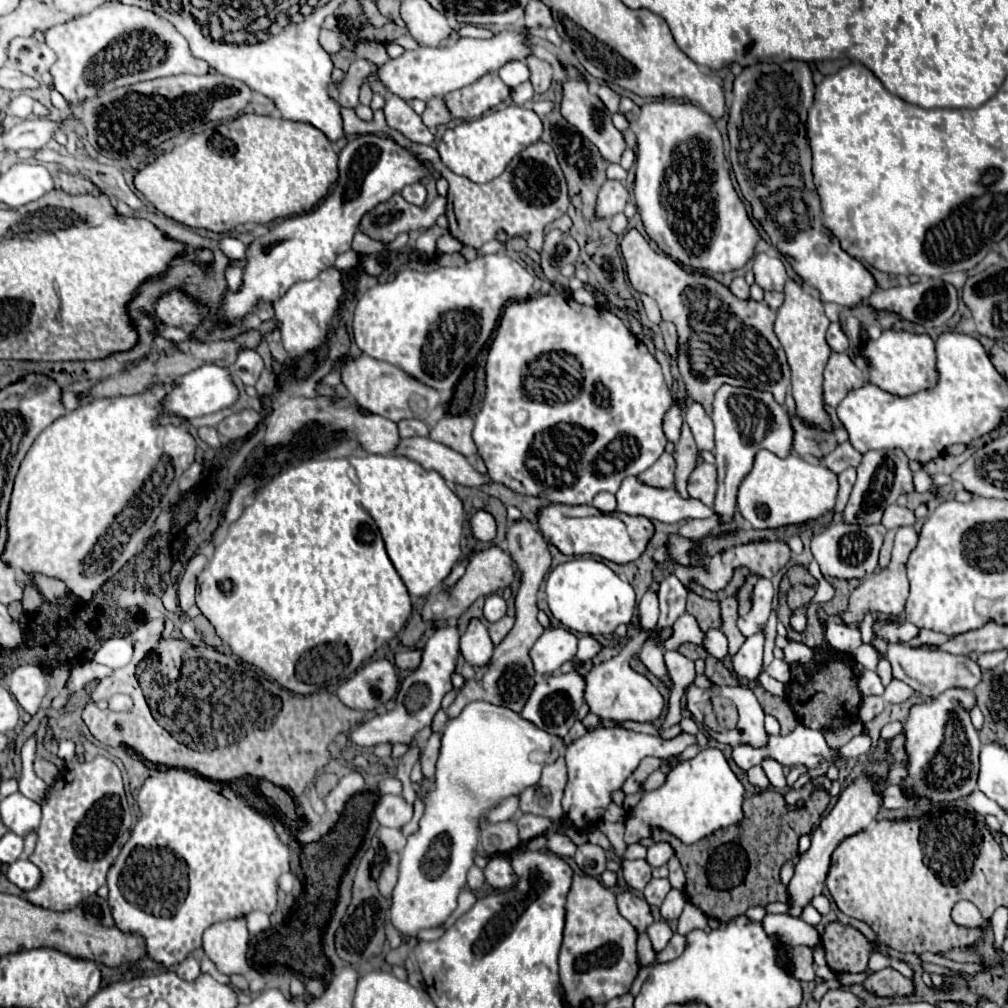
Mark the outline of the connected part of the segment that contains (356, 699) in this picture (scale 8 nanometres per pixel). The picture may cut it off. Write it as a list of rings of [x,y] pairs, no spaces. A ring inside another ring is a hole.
[[[371,661],[337,689],[337,697],[349,709],[375,709],[395,697],[397,675],[389,661]]]

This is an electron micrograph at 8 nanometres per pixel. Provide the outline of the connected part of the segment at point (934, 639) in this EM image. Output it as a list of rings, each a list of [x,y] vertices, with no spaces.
[[[919,629],[919,635],[913,637],[907,645],[917,649],[921,645],[941,645],[945,643],[949,637],[945,633],[937,633],[937,631],[931,631],[931,629]]]

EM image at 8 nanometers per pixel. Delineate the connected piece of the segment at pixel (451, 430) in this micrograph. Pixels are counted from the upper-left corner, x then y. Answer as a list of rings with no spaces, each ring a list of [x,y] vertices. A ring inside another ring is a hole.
[[[445,415],[431,429],[429,437],[471,459],[475,457],[475,451],[477,451],[471,439],[471,431],[473,431],[473,419],[469,415]]]

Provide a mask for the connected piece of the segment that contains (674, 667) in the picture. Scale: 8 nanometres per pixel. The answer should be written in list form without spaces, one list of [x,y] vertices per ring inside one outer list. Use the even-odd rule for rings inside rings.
[[[665,651],[663,653],[665,659],[665,667],[673,679],[673,689],[669,695],[669,709],[667,709],[667,717],[663,721],[663,727],[671,727],[675,723],[679,723],[681,719],[681,699],[685,693],[685,687],[691,683],[696,676],[693,661],[683,657],[679,651]]]

